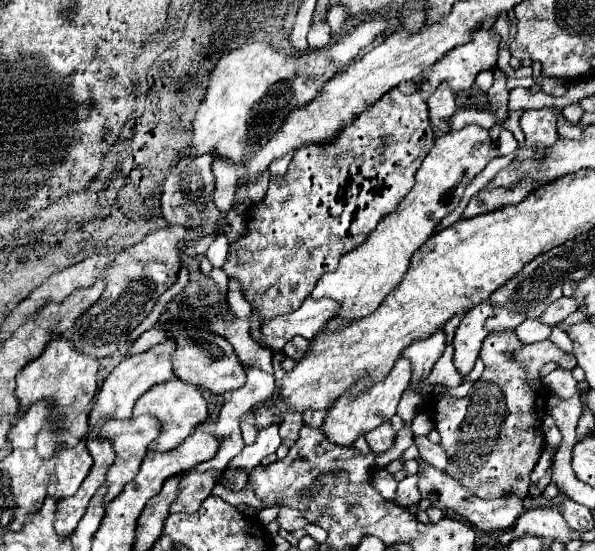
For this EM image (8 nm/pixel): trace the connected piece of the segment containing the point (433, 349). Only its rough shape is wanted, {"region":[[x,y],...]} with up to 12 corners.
{"region":[[435,330],[403,350],[415,386],[445,350],[445,332]]}

